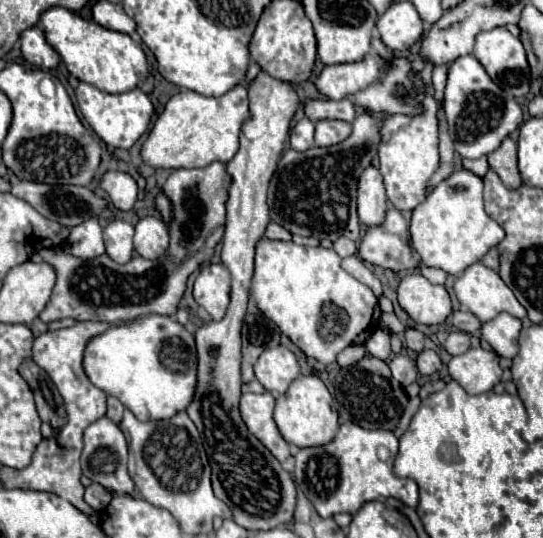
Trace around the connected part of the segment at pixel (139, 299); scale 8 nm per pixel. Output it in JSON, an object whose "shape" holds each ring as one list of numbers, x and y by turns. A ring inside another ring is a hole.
{"shape":[[214,161,200,169,176,169,168,181,162,185,162,191,172,203,172,219,168,221,170,229,170,245,162,259,150,261,144,257,132,257,128,263,118,265,108,255,100,255,96,259,78,259,74,255,64,253,62,249,40,249,30,259,32,261,46,261,56,267,56,285,52,289,52,297,46,303,46,309,40,313,40,319,44,323,72,317,78,321,102,321,102,323,118,323,126,319,144,317,150,313,160,315,174,315,178,309,178,303,184,295,188,277,198,271,204,263,208,263,214,255,216,245,220,243,224,235,224,223,226,223,226,189,230,189,230,175,226,173,226,163]]}

